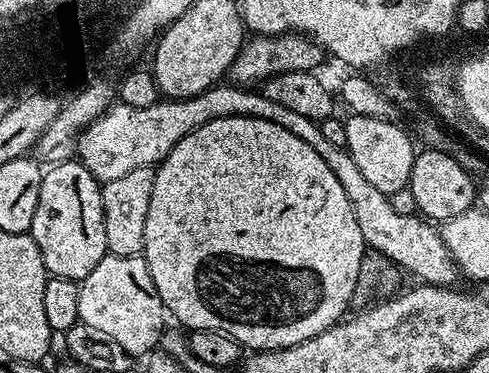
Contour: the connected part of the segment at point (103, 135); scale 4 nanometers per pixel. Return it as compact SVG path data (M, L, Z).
M217 84L203 90L193 98L177 98L161 100L150 108L130 108L113 104L98 120L94 120L78 135L78 158L96 178L103 184L110 180L118 180L118 176L126 176L126 172L134 172L134 168L143 166L155 167L163 162L166 155L190 132L202 128L202 124L210 124L210 120L223 118L253 118L254 120L270 120L286 132L294 132L298 140L306 140L326 164L330 164L330 172L338 176L338 184L346 192L346 200L354 208L354 220L358 220L358 228L362 228L365 247L369 251L381 254L396 263L401 271L410 273L426 286L457 285L458 271L455 260L448 254L444 241L440 238L439 229L431 221L421 220L416 214L401 216L390 208L388 195L378 192L374 184L369 184L366 176L362 176L358 164L354 164L354 156L343 146L333 144L322 136L320 123L310 120L310 116L301 116L278 100L270 100L256 88L245 88L235 84Z

